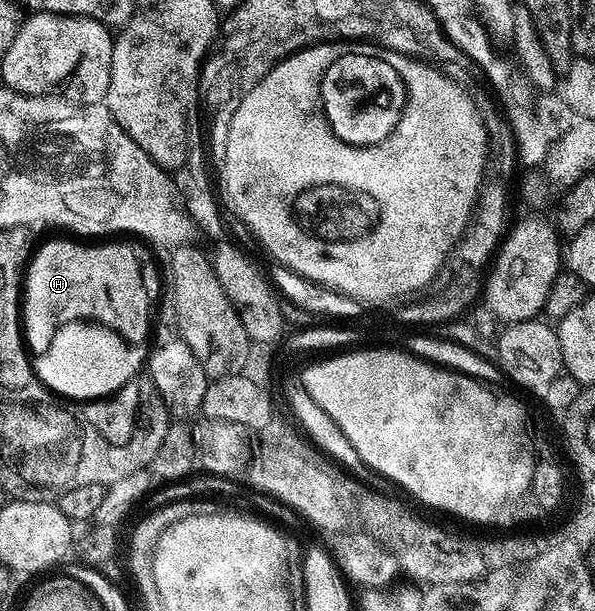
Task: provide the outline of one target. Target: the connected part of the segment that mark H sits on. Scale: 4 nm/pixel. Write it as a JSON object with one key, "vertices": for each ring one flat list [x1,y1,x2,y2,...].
{"vertices":[[53,239,50,243,42,245,38,251,32,252,31,258,27,263,27,274,23,279,23,342,34,356,41,355,47,349,47,345,51,345,51,337,55,337,55,333,65,323,76,323,78,321,92,321,94,323,102,323,105,327,109,327,116,335,122,335,123,338,134,345,144,344,145,338,149,335,149,299,151,292,143,285,143,277,141,276,142,260,137,259,137,255,125,243,109,243,113,241,97,241,94,247,88,247,88,242,77,241,81,243,72,243,69,239]]}

